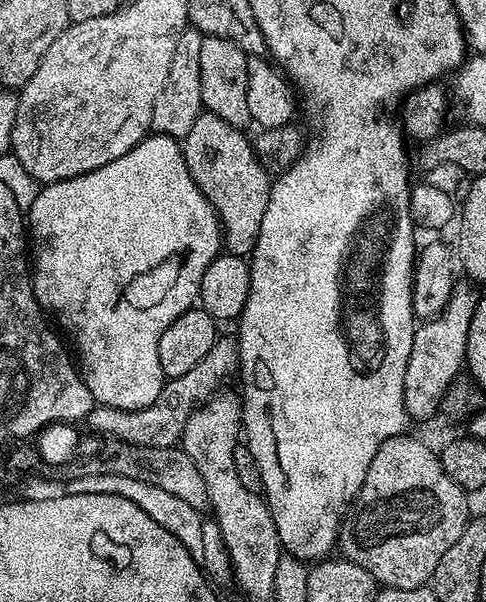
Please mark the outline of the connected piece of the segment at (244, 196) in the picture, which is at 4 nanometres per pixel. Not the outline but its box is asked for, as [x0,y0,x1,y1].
[180,110,271,258]

